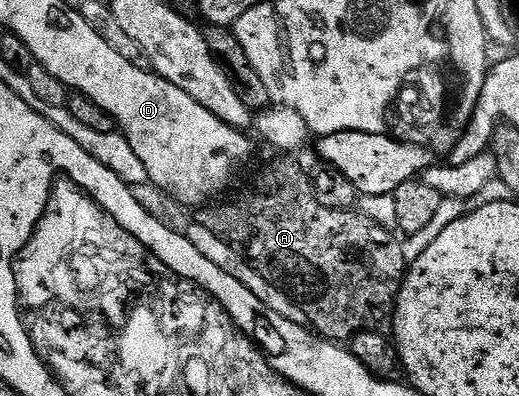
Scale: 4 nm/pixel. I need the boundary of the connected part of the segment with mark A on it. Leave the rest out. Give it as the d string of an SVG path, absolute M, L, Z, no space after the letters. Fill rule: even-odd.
M280 158L277 164L272 164L269 168L264 168L256 176L256 181L249 186L245 192L240 192L233 198L229 204L216 204L205 207L201 216L198 216L199 223L208 227L214 235L227 242L230 247L236 248L237 251L245 257L249 264L252 264L254 270L266 281L280 288L295 302L302 311L305 312L308 324L314 329L317 336L331 340L333 342L348 342L353 336L357 336L360 332L383 332L385 334L392 331L392 318L396 311L396 297L400 292L400 285L404 282L406 275L406 261L404 258L404 245L398 239L395 231L387 232L382 225L376 220L371 220L368 216L359 216L359 211L349 210L330 210L326 206L322 206L322 202L318 202L318 198L314 198L314 190L312 189L312 181L309 173L304 172L298 165L292 161L292 158Z

